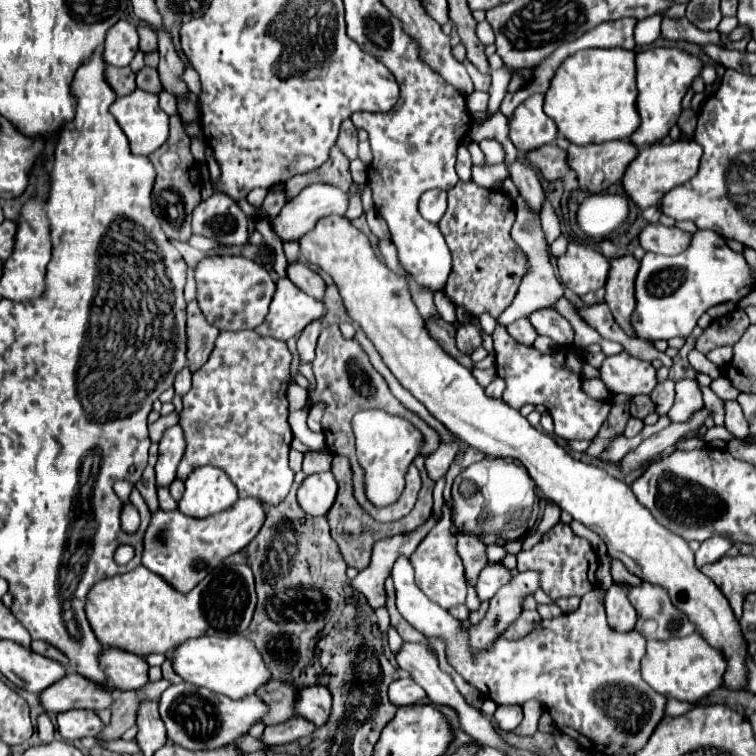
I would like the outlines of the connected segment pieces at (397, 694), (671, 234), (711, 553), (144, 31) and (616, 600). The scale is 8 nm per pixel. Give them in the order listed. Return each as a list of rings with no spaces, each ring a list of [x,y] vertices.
[[[401,678],[389,686],[389,698],[397,706],[409,706],[421,702],[425,698],[425,690],[421,690],[413,678]]]
[[[647,224],[639,234],[639,244],[645,252],[653,254],[679,254],[689,246],[691,234],[681,232],[679,228],[669,228],[663,224]]]
[[[713,536],[709,540],[705,540],[701,544],[701,548],[695,552],[695,560],[697,560],[697,566],[705,566],[705,564],[711,564],[711,562],[717,562],[719,558],[725,556],[725,552],[731,548],[733,544],[729,544],[729,540],[725,540],[723,536]]]
[[[139,26],[139,38],[141,38],[139,48],[141,48],[145,54],[157,50],[157,34],[155,34],[153,28],[149,28],[149,26]]]
[[[613,582],[605,596],[605,610],[607,610],[607,622],[613,630],[627,632],[635,626],[635,608],[629,602],[629,588],[627,584]]]

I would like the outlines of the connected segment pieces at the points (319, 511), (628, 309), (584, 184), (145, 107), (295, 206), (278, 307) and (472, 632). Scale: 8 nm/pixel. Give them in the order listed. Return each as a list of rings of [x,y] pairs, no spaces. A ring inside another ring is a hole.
[[[331,472],[311,474],[297,490],[297,504],[309,516],[325,516],[335,502],[337,482]]]
[[[625,254],[623,258],[613,258],[611,260],[611,270],[609,278],[605,284],[605,302],[611,308],[611,314],[615,322],[623,328],[627,336],[635,336],[633,326],[631,326],[631,316],[635,312],[635,276],[639,270],[639,262],[631,256]]]
[[[613,140],[589,146],[569,146],[567,164],[577,174],[579,188],[589,192],[593,182],[593,194],[607,190],[611,184],[623,178],[625,168],[637,156],[637,148],[629,140]],[[601,172],[603,178],[597,184],[595,174]]]
[[[135,90],[127,96],[117,98],[111,104],[111,114],[115,116],[115,120],[119,122],[121,130],[125,132],[131,152],[135,156],[149,156],[151,152],[155,152],[157,148],[161,148],[169,136],[169,116],[159,108],[159,98],[155,94],[149,94],[145,90]]]
[[[311,184],[299,196],[289,200],[269,222],[281,242],[291,242],[309,232],[315,222],[329,214],[345,214],[347,194],[329,184]]]
[[[279,278],[269,314],[265,316],[263,324],[255,328],[255,332],[275,340],[289,340],[297,336],[309,322],[321,318],[323,312],[323,302],[307,296],[289,278]]]
[[[537,572],[515,574],[513,580],[491,598],[491,608],[481,620],[481,624],[469,626],[469,642],[473,650],[483,650],[493,644],[499,632],[503,632],[521,614],[521,600],[525,594],[535,592],[539,588],[537,580]]]

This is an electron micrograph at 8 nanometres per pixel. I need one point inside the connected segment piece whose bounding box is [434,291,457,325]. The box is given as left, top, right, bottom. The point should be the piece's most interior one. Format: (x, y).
(444, 307)

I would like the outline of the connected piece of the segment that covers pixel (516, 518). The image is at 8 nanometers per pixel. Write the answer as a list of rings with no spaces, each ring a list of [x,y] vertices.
[[[485,458],[463,470],[453,484],[457,486],[453,488],[451,520],[457,532],[475,534],[487,546],[523,538],[523,534],[527,534],[537,522],[537,488],[517,460]]]

